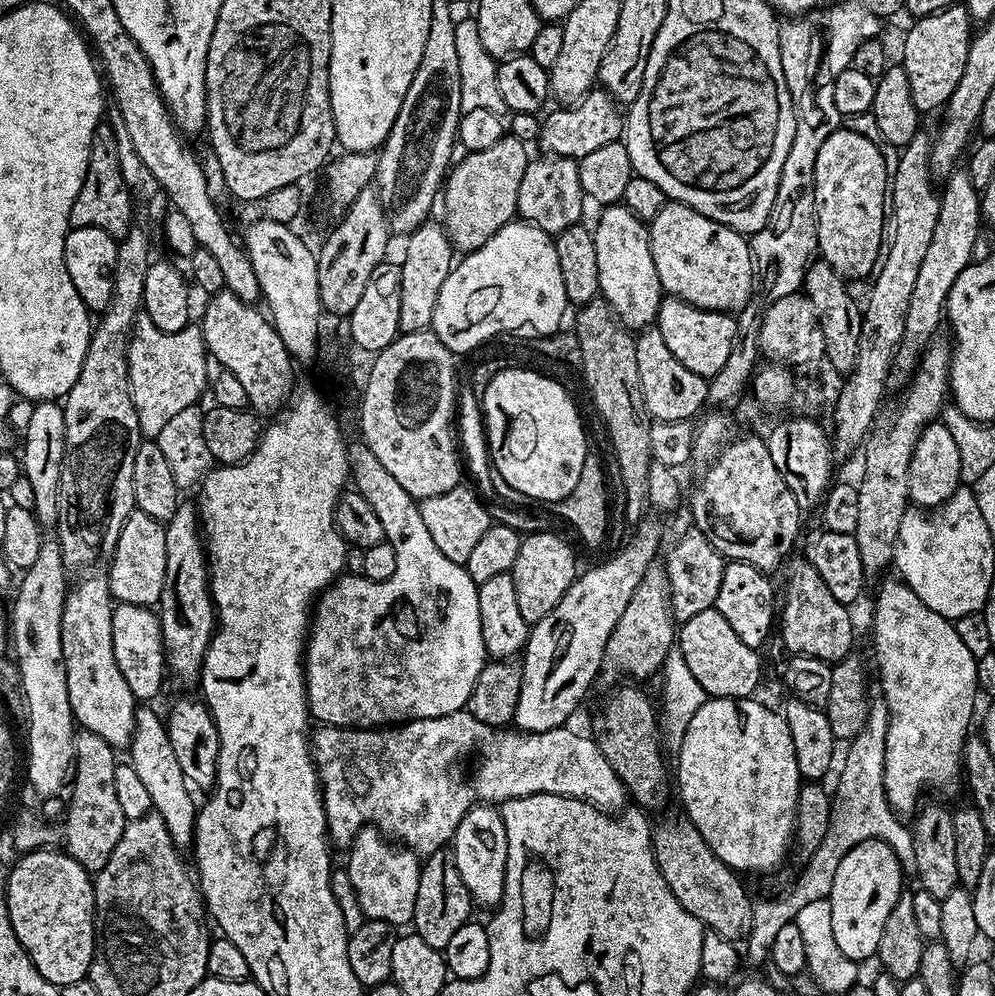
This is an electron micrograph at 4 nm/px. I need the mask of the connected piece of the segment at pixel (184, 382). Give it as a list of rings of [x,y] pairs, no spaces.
[[[139,315],[136,317],[136,321],[132,324],[132,334],[128,338],[128,385],[130,386],[130,394],[132,395],[132,401],[134,402],[134,410],[138,414],[138,426],[140,427],[141,433],[145,437],[155,438],[158,432],[163,429],[166,422],[170,418],[176,417],[177,413],[181,413],[191,404],[197,403],[201,398],[200,395],[205,395],[206,389],[210,384],[210,371],[208,372],[208,364],[210,365],[210,357],[208,355],[208,349],[204,346],[204,333],[200,331],[199,327],[189,326],[178,330],[177,332],[163,332],[158,330],[158,326],[154,326],[154,322],[150,322],[150,318],[146,315]]]

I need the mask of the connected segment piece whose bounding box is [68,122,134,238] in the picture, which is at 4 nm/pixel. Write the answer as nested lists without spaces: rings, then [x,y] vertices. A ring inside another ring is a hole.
[[[101,122],[96,125],[96,132],[92,135],[92,149],[88,159],[86,178],[82,182],[82,190],[78,190],[78,198],[74,198],[74,206],[70,206],[68,223],[72,228],[94,226],[98,230],[106,230],[106,234],[119,238],[134,227],[132,204],[134,205],[133,197],[130,195],[122,178],[122,166],[118,166],[118,146],[112,133],[112,126],[107,122]]]

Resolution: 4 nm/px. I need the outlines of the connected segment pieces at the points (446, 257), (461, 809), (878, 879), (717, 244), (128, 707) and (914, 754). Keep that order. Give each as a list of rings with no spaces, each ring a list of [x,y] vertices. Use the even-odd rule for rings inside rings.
[[[425,222],[411,232],[406,240],[408,245],[404,248],[404,260],[399,261],[402,274],[402,303],[398,309],[398,322],[401,333],[431,329],[434,306],[438,306],[442,282],[446,282],[454,267],[454,249],[443,223],[432,223]]]
[[[461,710],[449,716],[433,720],[410,720],[399,726],[381,728],[336,728],[333,724],[317,727],[311,733],[312,760],[320,778],[320,790],[324,793],[324,813],[328,823],[328,839],[333,845],[347,849],[356,839],[361,828],[375,826],[408,851],[427,858],[447,849],[458,830],[458,822],[477,801],[493,806],[503,805],[506,800],[517,800],[549,792],[555,796],[569,796],[586,800],[602,812],[616,814],[621,811],[629,793],[623,782],[607,762],[591,735],[571,732],[571,727],[555,728],[545,732],[497,730],[478,722],[474,714]],[[471,752],[480,755],[480,761],[472,772],[472,781],[459,780],[452,773],[456,760]]]
[[[870,840],[854,846],[834,875],[834,886],[827,898],[831,909],[831,925],[835,941],[842,954],[850,961],[873,959],[882,938],[886,918],[894,910],[894,902],[905,891],[906,879],[899,858],[886,841]]]
[[[668,202],[650,221],[648,237],[654,270],[658,270],[660,287],[668,296],[676,296],[695,308],[729,314],[739,314],[753,303],[754,265],[745,233],[714,222],[690,206]]]
[[[107,575],[88,576],[81,584],[73,583],[68,590],[62,610],[62,658],[66,666],[66,690],[70,694],[70,710],[72,719],[77,725],[84,727],[85,733],[98,734],[109,746],[117,750],[127,749],[132,742],[136,725],[138,701],[130,686],[122,678],[118,664],[114,662],[112,642],[112,609],[114,601],[108,590]]]
[[[887,580],[883,581],[885,584],[876,596],[876,613],[872,616],[872,632],[876,635],[876,668],[880,671],[879,691],[889,704],[885,790],[893,811],[907,818],[917,811],[924,784],[944,784],[956,775],[961,775],[964,743],[970,735],[968,727],[972,724],[972,711],[976,708],[978,697],[977,658],[966,648],[961,629],[956,629],[957,625],[953,621],[926,606],[904,580]]]

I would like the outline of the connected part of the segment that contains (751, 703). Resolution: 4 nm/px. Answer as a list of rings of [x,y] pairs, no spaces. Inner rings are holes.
[[[708,698],[705,704],[694,715],[690,726],[686,729],[685,738],[678,749],[680,757],[676,760],[676,772],[674,768],[674,784],[680,787],[680,800],[684,803],[683,811],[691,820],[702,836],[709,844],[710,850],[726,864],[735,869],[737,873],[744,872],[768,872],[776,868],[784,860],[784,855],[789,855],[790,845],[794,840],[794,829],[796,826],[796,803],[799,798],[799,790],[802,785],[802,777],[798,770],[798,758],[794,758],[794,742],[790,738],[790,730],[783,715],[764,704],[759,704],[756,698],[741,698],[739,700],[721,700],[719,698]]]

